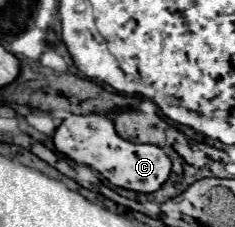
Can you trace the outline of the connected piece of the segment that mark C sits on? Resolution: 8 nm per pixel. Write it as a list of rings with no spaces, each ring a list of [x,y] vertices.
[[[87,114],[87,116],[69,116],[55,132],[55,148],[69,156],[79,164],[87,164],[101,172],[111,184],[135,190],[135,192],[155,192],[171,172],[169,156],[155,144],[133,144],[115,134],[111,118],[103,114]]]

